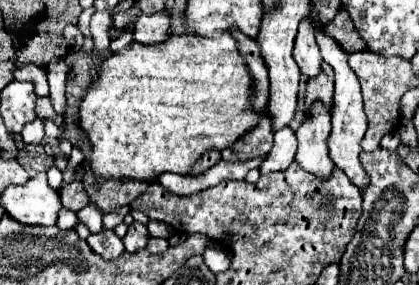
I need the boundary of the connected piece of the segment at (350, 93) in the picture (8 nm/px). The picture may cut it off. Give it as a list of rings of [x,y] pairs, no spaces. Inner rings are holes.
[[[322,30],[316,32],[316,42],[320,46],[322,58],[326,64],[332,66],[334,70],[334,82],[336,82],[336,92],[334,92],[334,108],[332,108],[332,132],[328,138],[328,148],[330,148],[330,158],[334,160],[334,164],[338,168],[342,168],[344,174],[348,174],[350,182],[354,186],[358,186],[360,192],[366,190],[366,186],[370,186],[370,178],[364,172],[362,164],[360,164],[360,140],[364,138],[366,132],[366,114],[364,114],[364,104],[362,104],[362,92],[360,92],[360,82],[356,78],[356,74],[352,72],[352,68],[348,66],[348,54],[330,38],[326,36]]]

